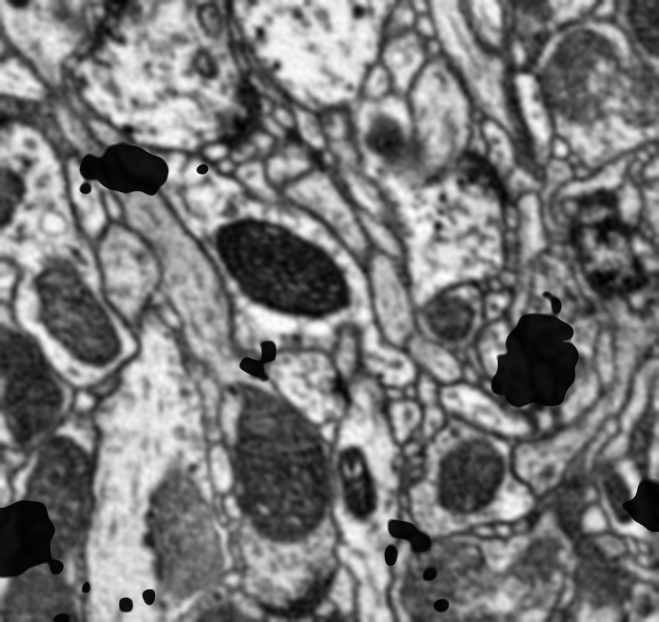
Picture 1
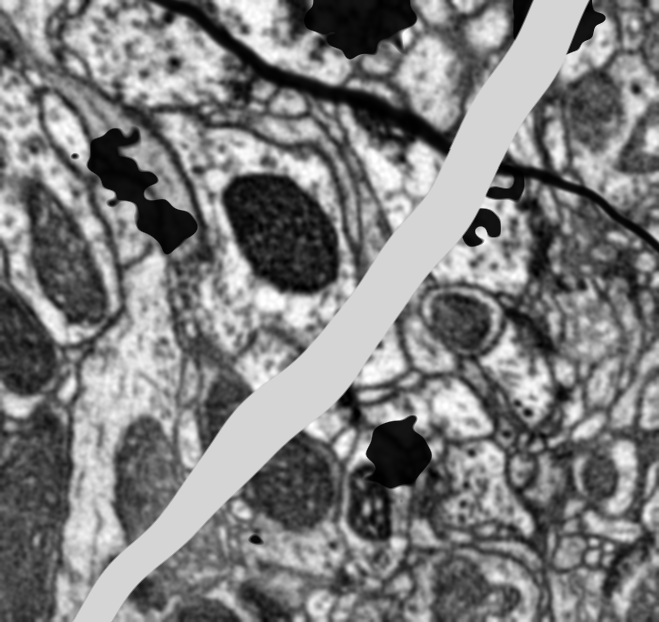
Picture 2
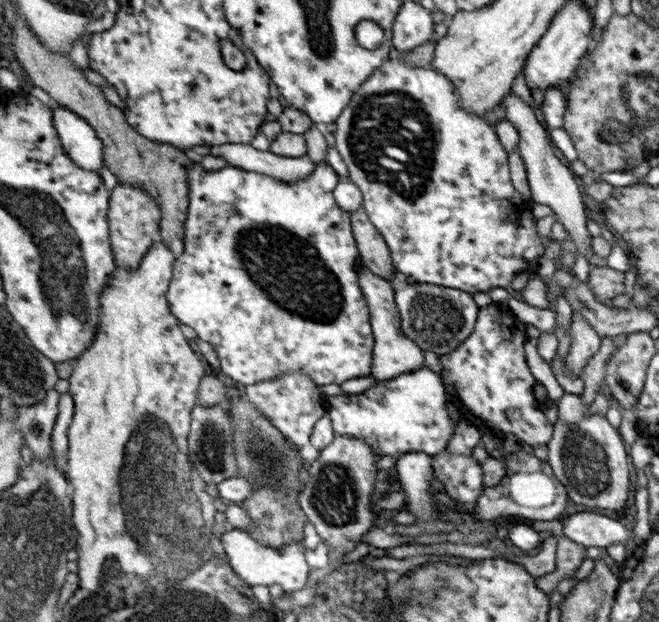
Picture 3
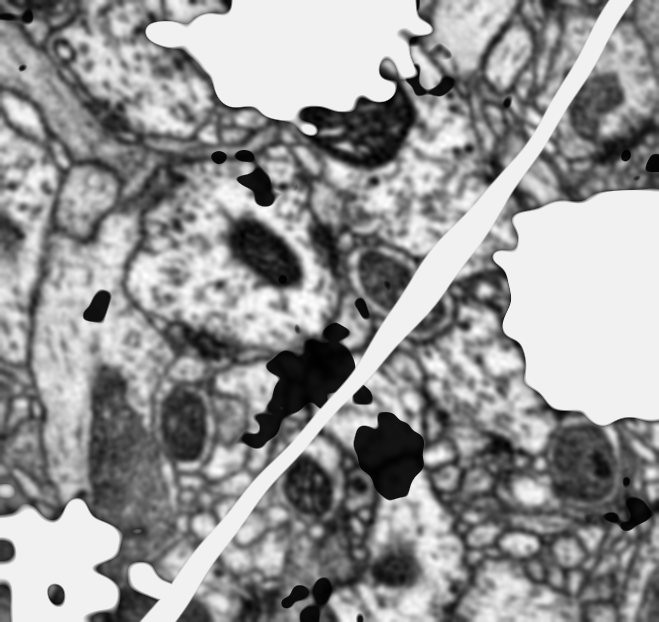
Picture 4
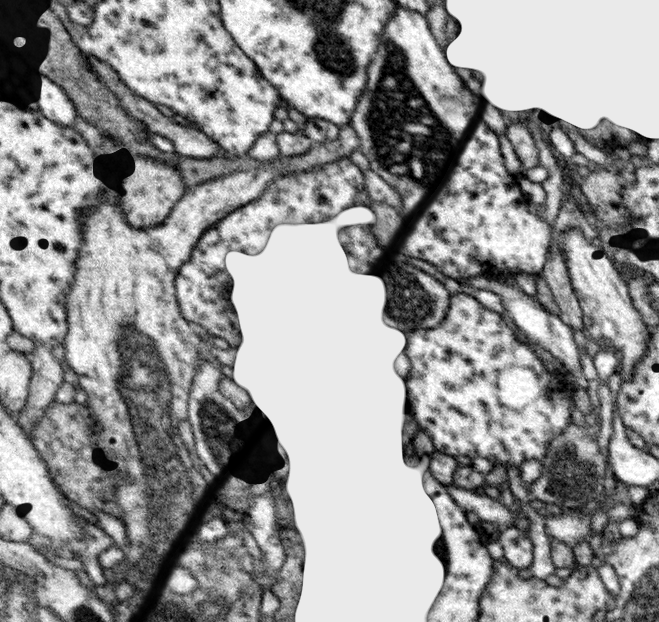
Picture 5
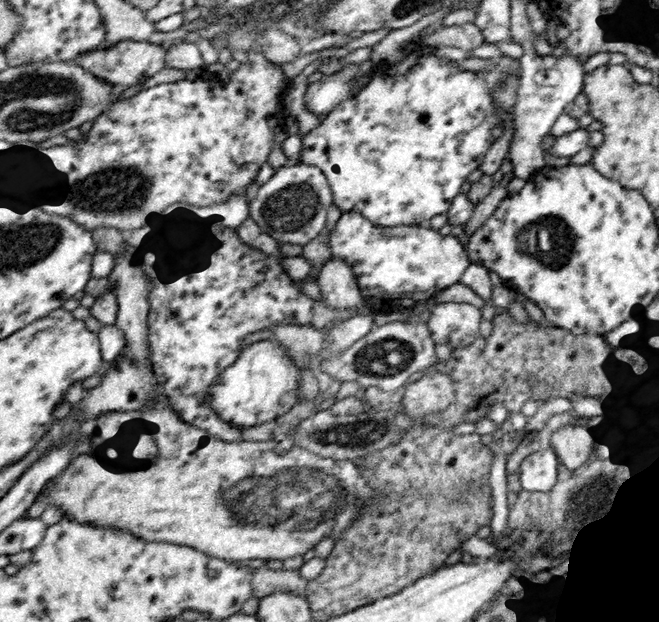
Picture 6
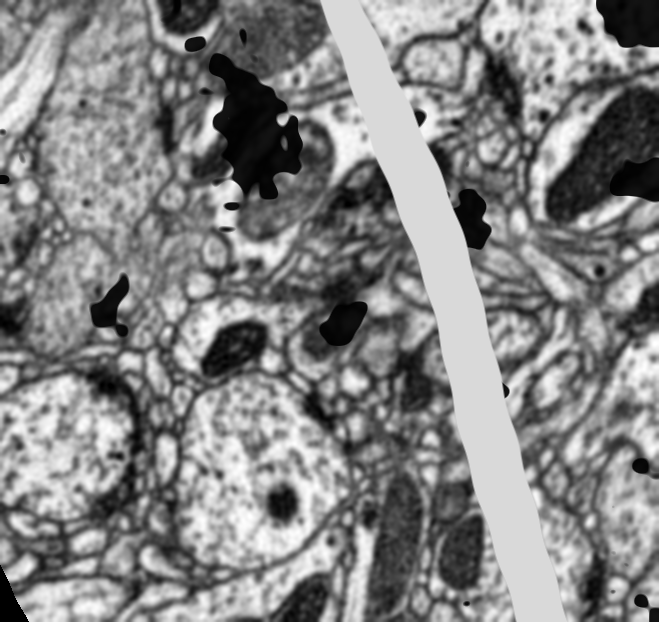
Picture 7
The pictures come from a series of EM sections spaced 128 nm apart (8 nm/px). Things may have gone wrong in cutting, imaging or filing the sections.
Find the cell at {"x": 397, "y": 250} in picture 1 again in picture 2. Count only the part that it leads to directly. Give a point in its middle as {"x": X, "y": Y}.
{"x": 333, "y": 127}

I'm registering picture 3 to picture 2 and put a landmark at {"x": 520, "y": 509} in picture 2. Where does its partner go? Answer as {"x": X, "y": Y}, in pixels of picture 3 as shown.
{"x": 509, "y": 511}

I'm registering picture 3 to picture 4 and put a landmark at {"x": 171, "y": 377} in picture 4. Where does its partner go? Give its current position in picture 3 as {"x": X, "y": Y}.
{"x": 202, "y": 391}

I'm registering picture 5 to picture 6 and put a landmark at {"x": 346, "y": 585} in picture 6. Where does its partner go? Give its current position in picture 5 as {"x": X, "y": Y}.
{"x": 61, "y": 427}

